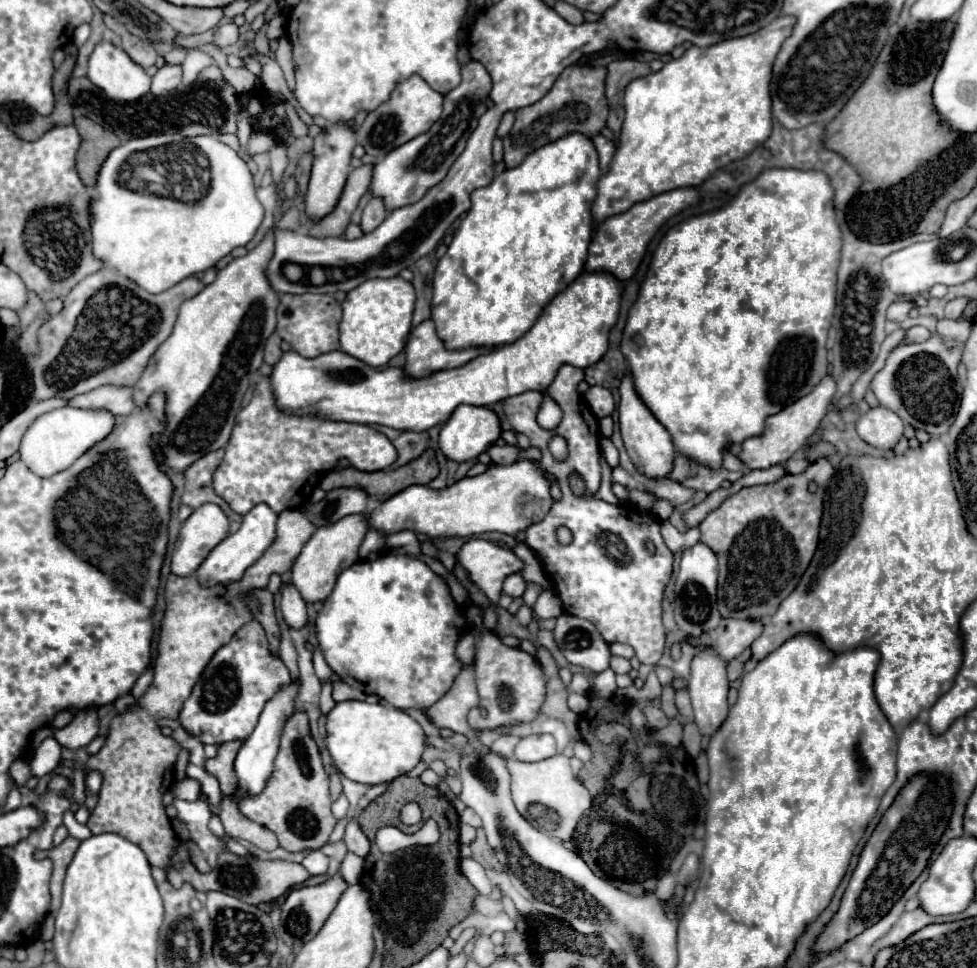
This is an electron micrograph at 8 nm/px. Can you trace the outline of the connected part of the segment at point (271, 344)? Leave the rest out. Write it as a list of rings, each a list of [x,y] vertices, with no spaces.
[[[268,339],[268,341],[266,341],[266,353],[264,353],[264,361],[266,361],[268,365],[274,365],[274,361],[278,361],[278,357],[282,355],[280,341],[282,341],[282,339]]]

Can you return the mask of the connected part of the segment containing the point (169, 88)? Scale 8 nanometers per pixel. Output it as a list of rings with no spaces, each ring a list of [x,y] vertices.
[[[164,65],[152,77],[152,93],[172,93],[182,81],[182,67],[180,65]]]

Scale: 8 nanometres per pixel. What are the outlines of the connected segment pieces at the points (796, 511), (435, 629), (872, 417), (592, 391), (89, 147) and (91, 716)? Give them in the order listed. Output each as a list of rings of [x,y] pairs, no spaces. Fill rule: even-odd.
[[[818,459],[802,475],[740,489],[698,525],[700,541],[718,557],[718,611],[722,617],[762,621],[774,615],[782,599],[796,589],[818,547],[824,489],[832,475],[834,467],[828,459]],[[810,481],[818,485],[818,493],[808,491]]]
[[[386,553],[376,561],[358,561],[340,573],[334,591],[318,613],[316,635],[326,663],[346,685],[360,685],[364,693],[376,693],[398,709],[428,709],[450,689],[462,669],[454,649],[464,625],[466,617],[454,603],[448,587],[424,561]]]
[[[874,407],[858,417],[858,435],[876,449],[894,449],[904,435],[904,423],[890,409]]]
[[[600,385],[590,387],[590,389],[586,391],[584,399],[586,399],[586,403],[588,403],[590,409],[592,409],[592,413],[594,413],[598,419],[604,419],[604,417],[612,415],[614,409],[616,409],[612,393],[610,393],[606,387],[600,387]]]
[[[78,117],[74,125],[82,133],[82,145],[76,157],[78,173],[86,187],[94,187],[102,163],[106,161],[110,151],[120,145],[120,139],[110,129],[104,129],[102,125],[90,121],[88,117]],[[88,125],[98,125],[98,127],[88,127]]]
[[[86,707],[80,713],[76,713],[66,727],[51,729],[54,731],[54,739],[60,745],[68,749],[86,747],[98,733],[98,707]]]

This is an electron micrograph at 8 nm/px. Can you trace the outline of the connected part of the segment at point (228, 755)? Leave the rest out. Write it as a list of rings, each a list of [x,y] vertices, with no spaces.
[[[230,741],[230,743],[222,743],[218,747],[218,753],[216,757],[208,759],[206,761],[206,771],[210,775],[214,775],[220,783],[220,789],[224,795],[232,795],[234,793],[234,787],[236,787],[236,775],[234,775],[234,759],[236,759],[236,753],[240,749],[242,741]]]

